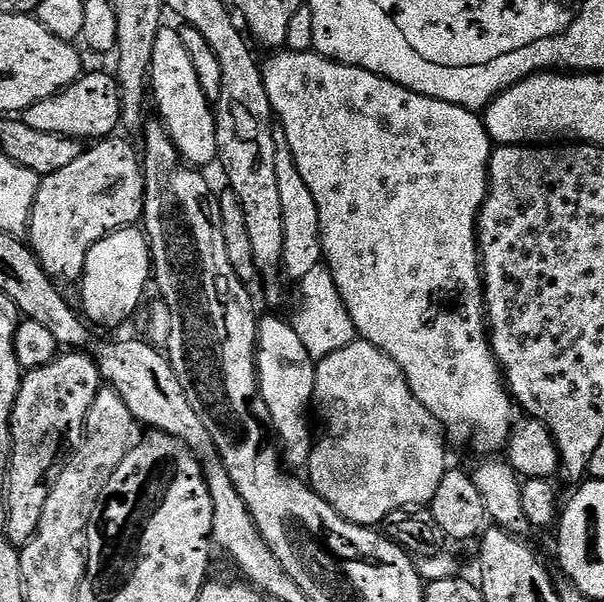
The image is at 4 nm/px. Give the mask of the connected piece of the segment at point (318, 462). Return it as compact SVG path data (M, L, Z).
M356 339L349 343L349 347L333 351L333 355L318 358L313 409L316 414L319 412L323 438L319 437L314 442L305 473L311 488L321 495L321 499L325 499L325 503L329 503L329 507L353 523L379 527L386 522L389 514L401 507L430 506L449 468L448 438L443 424L420 403L417 395L413 395L401 367L389 359L389 355L365 340Z

